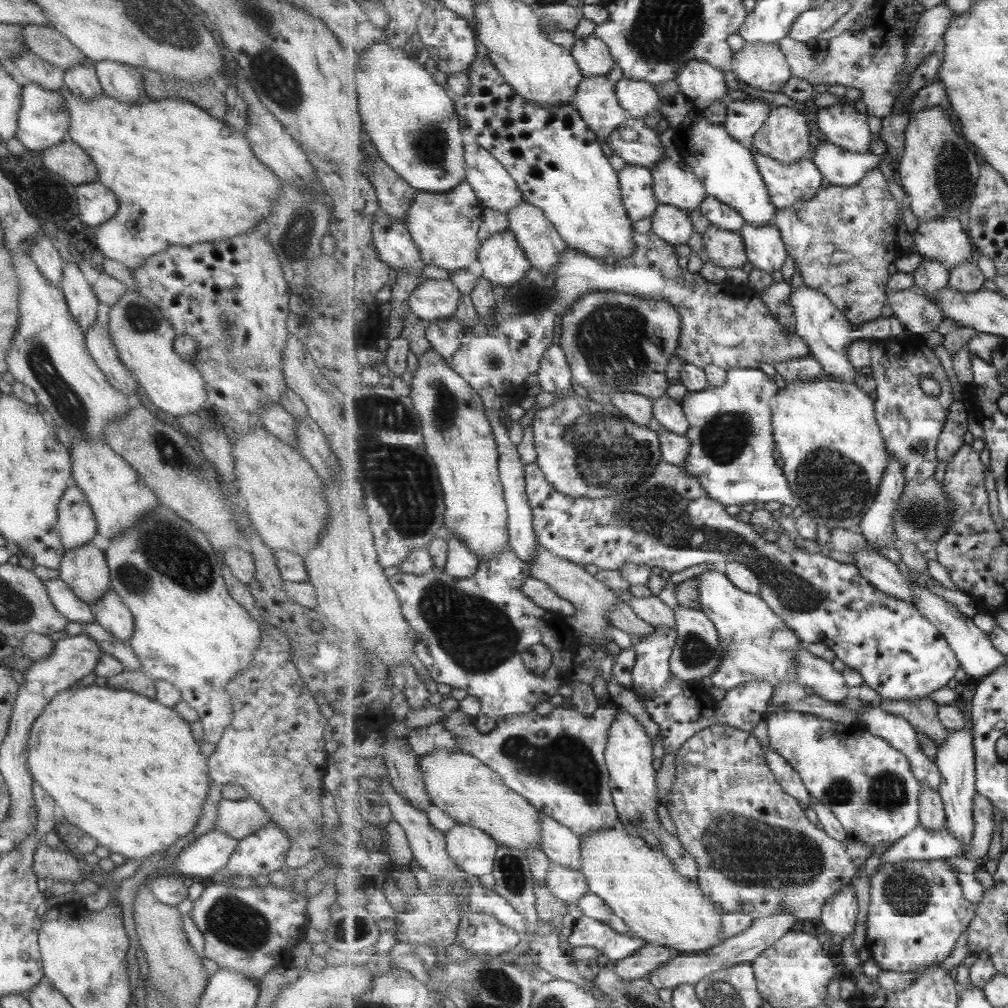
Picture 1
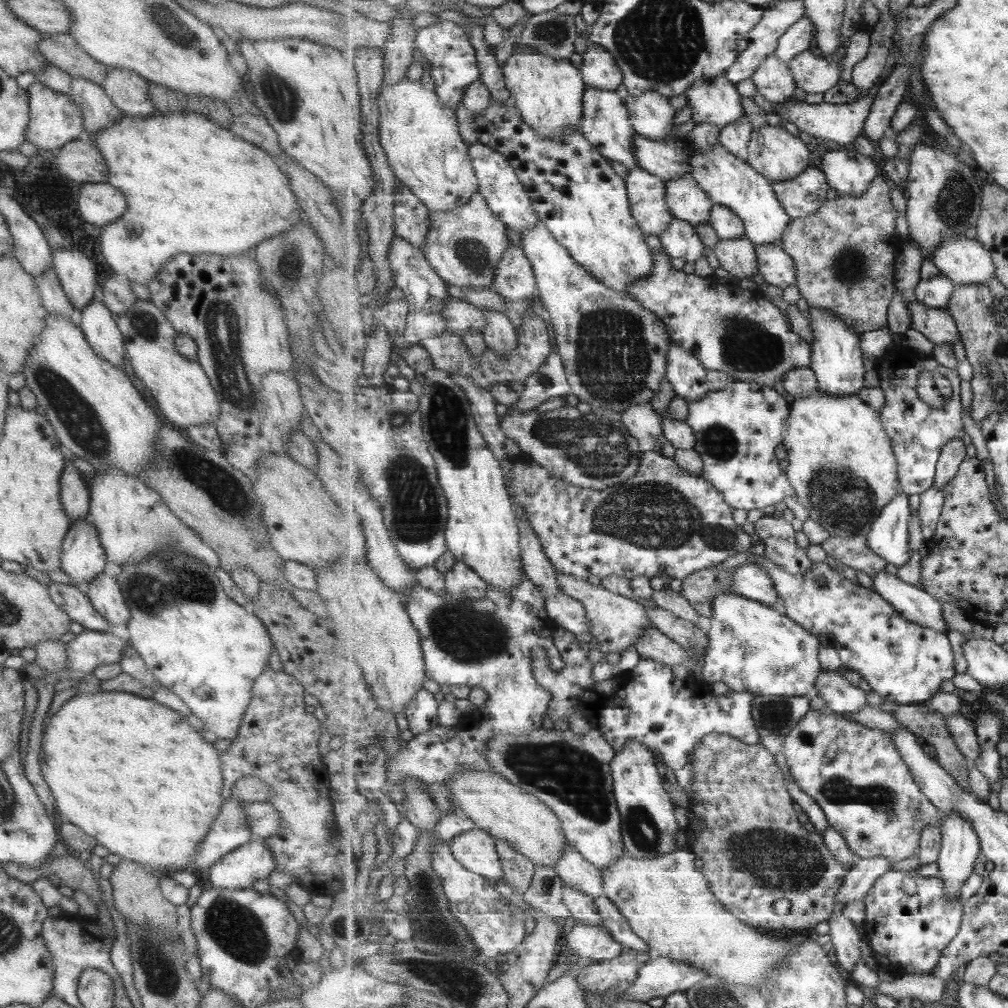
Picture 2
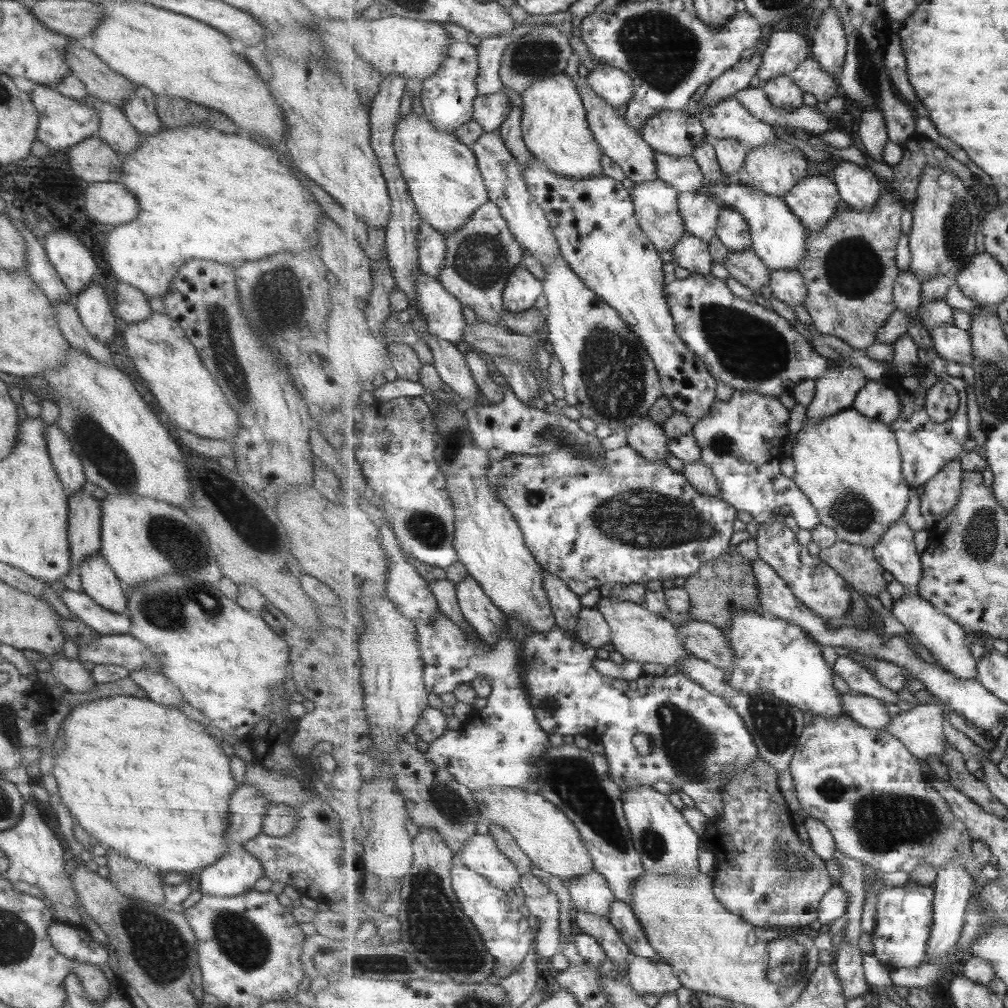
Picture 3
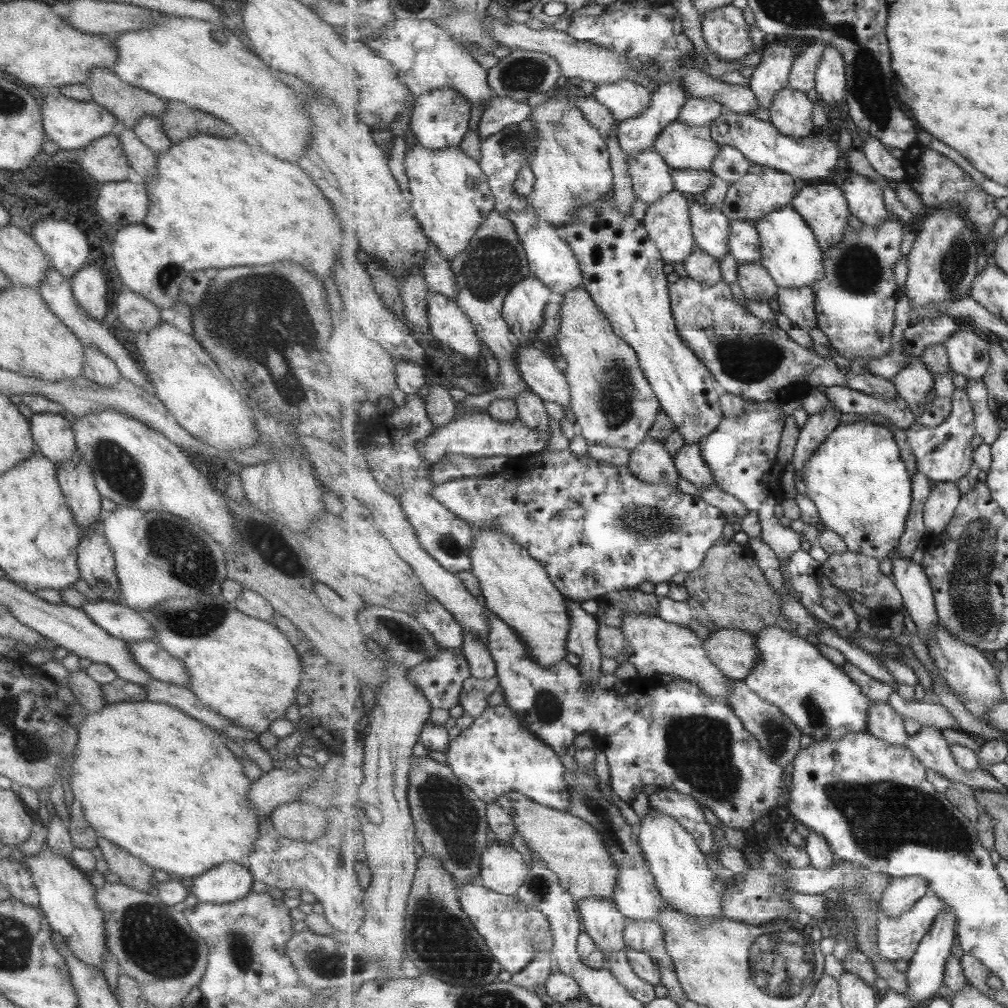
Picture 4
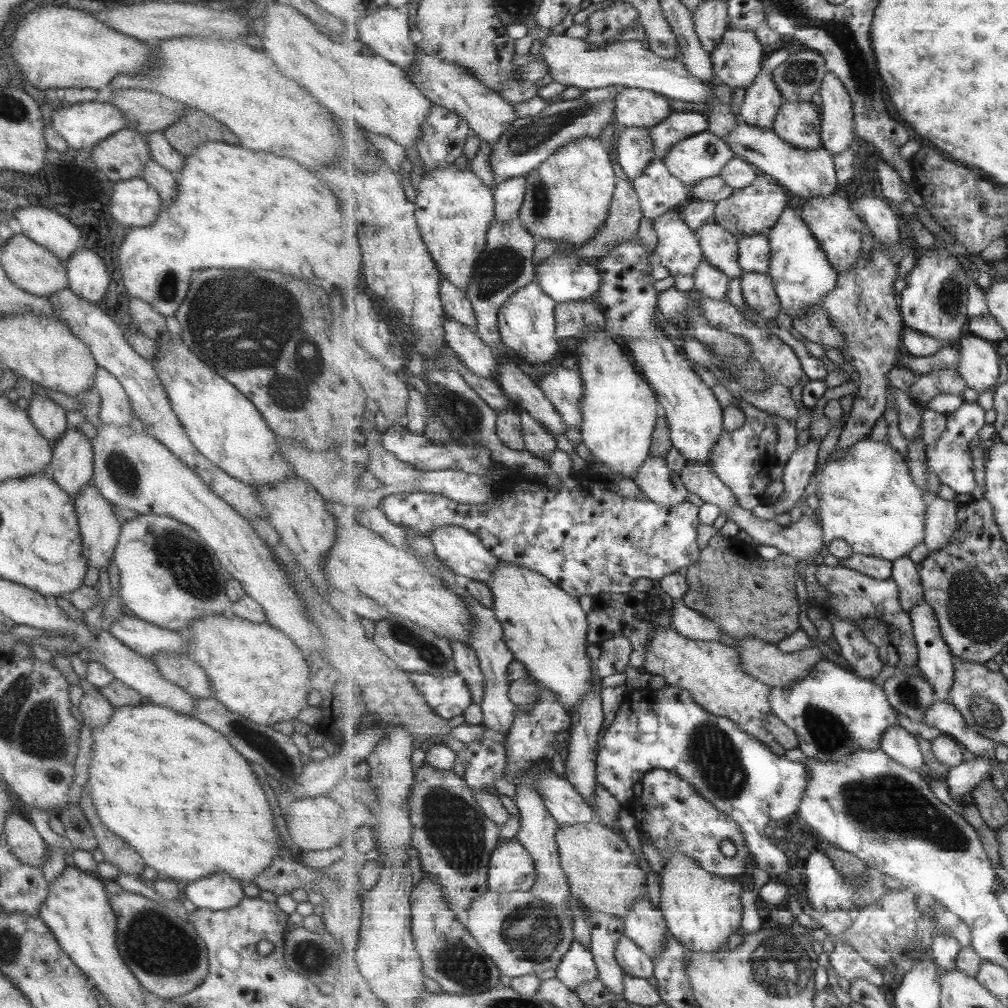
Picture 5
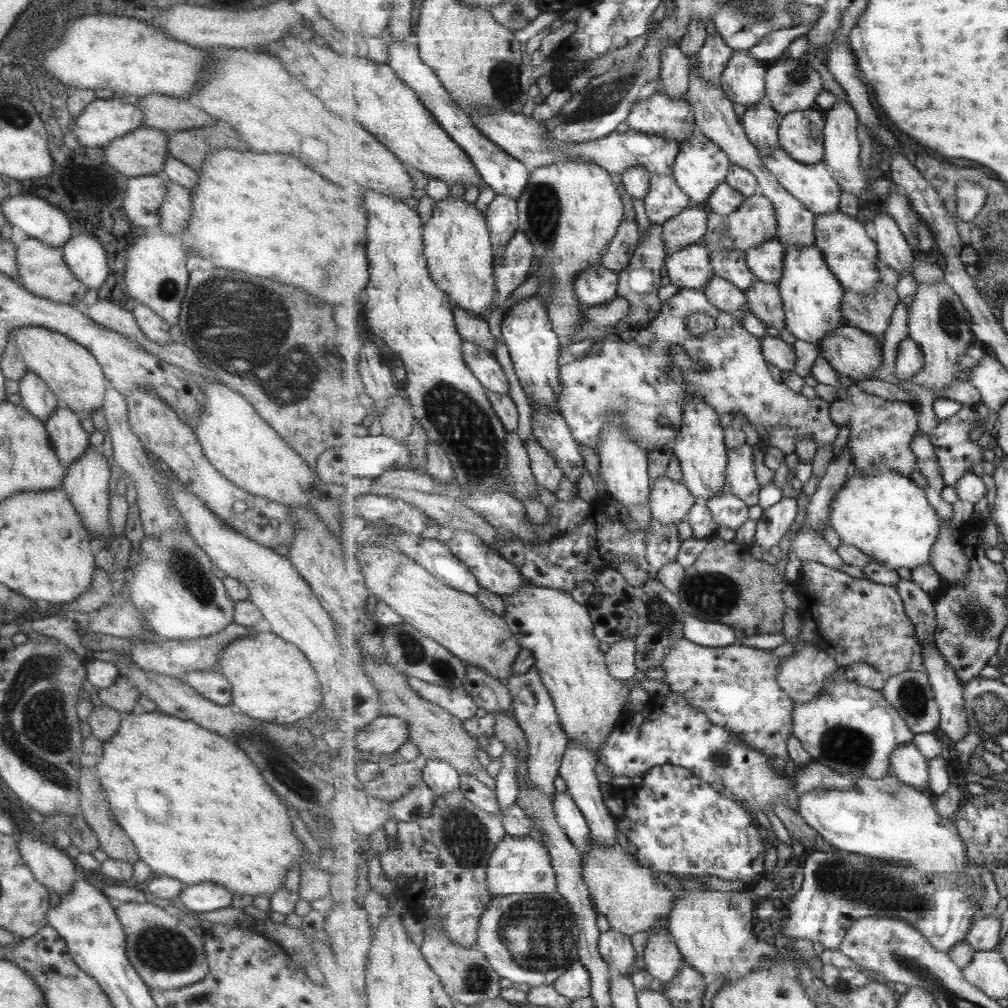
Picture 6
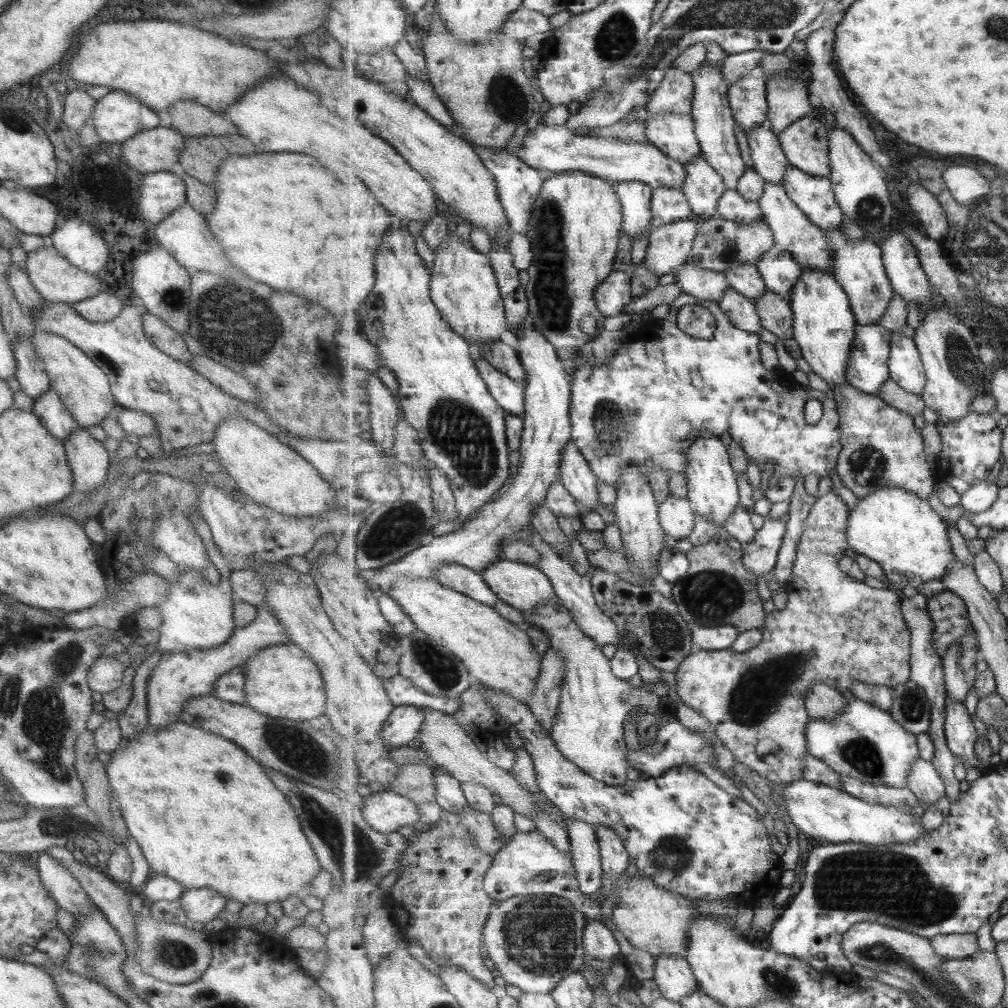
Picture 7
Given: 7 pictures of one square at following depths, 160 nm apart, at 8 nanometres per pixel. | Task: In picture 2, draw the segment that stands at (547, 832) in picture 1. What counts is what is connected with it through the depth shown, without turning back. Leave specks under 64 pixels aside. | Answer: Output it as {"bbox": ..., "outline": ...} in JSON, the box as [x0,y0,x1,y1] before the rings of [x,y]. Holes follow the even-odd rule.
{"bbox":[556,843,605,899],"outline":[[[570,843],[560,861],[556,864],[557,875],[564,887],[569,887],[597,899],[605,895],[601,872]]]}

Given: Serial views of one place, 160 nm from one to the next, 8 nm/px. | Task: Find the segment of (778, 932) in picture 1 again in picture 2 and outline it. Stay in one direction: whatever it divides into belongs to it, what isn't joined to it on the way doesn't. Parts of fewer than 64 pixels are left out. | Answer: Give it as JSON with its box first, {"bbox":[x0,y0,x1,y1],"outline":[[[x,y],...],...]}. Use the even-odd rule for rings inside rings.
{"bbox":[618,956,709,1002],"outline":[[[655,956],[643,965],[633,986],[618,998],[625,1001],[649,1002],[653,998],[686,992],[697,982],[709,976],[706,970],[691,966],[681,960]]]}

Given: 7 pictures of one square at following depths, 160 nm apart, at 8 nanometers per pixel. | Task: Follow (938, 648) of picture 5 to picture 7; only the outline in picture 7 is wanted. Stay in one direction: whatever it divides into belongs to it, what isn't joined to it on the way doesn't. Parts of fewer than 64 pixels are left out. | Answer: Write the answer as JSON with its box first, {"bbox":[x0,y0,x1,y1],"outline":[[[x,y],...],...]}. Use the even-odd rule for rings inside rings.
{"bbox":[946,698,995,769],"outline":[[[948,698],[946,706],[946,737],[949,748],[956,758],[964,760],[964,766],[975,766],[978,769],[990,769],[995,761],[982,761],[978,757],[976,742],[977,728],[962,702],[953,702]]]}

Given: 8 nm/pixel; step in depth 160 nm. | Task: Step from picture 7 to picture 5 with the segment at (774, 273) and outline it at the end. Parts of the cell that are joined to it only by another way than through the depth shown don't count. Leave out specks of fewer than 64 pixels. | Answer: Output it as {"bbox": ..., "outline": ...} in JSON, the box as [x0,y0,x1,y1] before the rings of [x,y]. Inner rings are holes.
{"bbox":[739,234,772,274],"outline":[[[751,234],[739,238],[740,263],[745,273],[768,274],[771,268],[772,248],[768,234]]]}

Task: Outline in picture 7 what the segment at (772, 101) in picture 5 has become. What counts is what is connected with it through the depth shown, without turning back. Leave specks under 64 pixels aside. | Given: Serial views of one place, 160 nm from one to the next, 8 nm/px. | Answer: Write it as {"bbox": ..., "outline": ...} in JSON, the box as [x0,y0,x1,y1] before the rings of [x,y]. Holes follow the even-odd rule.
{"bbox":[747,119,792,184],"outline":[[[767,119],[761,126],[754,128],[747,140],[753,169],[766,182],[782,184],[792,164],[785,154],[779,135],[772,131],[772,122]]]}

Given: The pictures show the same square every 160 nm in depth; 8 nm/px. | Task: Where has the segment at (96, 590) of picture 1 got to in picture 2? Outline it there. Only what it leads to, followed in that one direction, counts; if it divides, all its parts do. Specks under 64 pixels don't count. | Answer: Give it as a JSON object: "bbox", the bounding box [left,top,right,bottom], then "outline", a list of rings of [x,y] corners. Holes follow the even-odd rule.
{"bbox":[60,521,106,582],"outline":[[[71,521],[61,544],[60,569],[75,582],[89,582],[103,570],[106,556],[92,522]]]}

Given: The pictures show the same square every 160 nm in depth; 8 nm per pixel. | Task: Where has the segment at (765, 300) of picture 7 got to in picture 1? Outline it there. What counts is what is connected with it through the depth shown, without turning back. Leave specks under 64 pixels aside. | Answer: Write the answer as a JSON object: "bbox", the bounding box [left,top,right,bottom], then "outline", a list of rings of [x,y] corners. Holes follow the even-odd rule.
{"bbox":[704,226,748,268],"outline":[[[710,226],[704,232],[707,259],[715,266],[726,268],[743,268],[748,259],[748,251],[742,234],[731,230],[721,230],[720,227]]]}

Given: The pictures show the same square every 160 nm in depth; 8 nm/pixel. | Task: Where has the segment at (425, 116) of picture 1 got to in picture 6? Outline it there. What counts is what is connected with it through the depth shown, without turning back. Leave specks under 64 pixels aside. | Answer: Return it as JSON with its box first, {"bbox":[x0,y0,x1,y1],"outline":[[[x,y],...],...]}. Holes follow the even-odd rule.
{"bbox":[424,197,498,320],"outline":[[[453,197],[435,201],[431,219],[424,225],[424,243],[428,269],[436,285],[448,294],[452,304],[487,320],[498,293],[496,252],[486,216],[481,215],[476,201],[469,204]]]}

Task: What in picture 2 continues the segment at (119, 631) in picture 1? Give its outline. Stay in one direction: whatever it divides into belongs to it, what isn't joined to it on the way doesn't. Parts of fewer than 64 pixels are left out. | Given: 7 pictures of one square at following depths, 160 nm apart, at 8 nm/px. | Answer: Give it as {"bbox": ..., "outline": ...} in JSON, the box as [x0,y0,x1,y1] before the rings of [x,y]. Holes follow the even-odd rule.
{"bbox":[87,572,130,626],"outline":[[[102,572],[87,583],[87,598],[92,607],[112,626],[126,624],[130,610],[125,604],[122,590],[116,578]]]}

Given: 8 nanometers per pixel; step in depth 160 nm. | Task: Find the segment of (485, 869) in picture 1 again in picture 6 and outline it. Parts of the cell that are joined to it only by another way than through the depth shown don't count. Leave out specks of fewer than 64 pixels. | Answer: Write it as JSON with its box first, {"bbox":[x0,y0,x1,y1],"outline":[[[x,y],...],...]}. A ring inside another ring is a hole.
{"bbox":[488,834,557,895],"outline":[[[531,834],[507,835],[496,846],[488,862],[489,893],[497,895],[548,894],[557,891],[557,874],[549,849]]]}

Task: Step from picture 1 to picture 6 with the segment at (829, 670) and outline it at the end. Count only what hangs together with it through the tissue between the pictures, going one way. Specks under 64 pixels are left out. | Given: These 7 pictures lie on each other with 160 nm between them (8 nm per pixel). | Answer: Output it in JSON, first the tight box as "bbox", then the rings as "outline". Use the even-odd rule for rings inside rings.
{"bbox":[892,742,930,792],"outline":[[[912,742],[897,748],[892,754],[893,773],[901,782],[915,786],[917,790],[930,792],[929,760]]]}

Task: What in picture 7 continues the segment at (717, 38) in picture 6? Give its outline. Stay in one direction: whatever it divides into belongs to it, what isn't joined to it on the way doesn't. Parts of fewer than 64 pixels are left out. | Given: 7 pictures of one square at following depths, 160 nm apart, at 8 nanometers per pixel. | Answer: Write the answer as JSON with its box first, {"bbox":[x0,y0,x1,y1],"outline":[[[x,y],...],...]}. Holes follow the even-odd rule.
{"bbox":[691,60,748,191],"outline":[[[724,60],[718,68],[711,68],[707,61],[700,70],[693,73],[694,85],[694,109],[691,113],[696,121],[696,135],[702,146],[702,152],[708,159],[708,163],[724,178],[729,190],[737,191],[741,178],[748,169],[743,162],[739,142],[737,142],[736,120],[730,105],[729,87],[723,76]]]}

